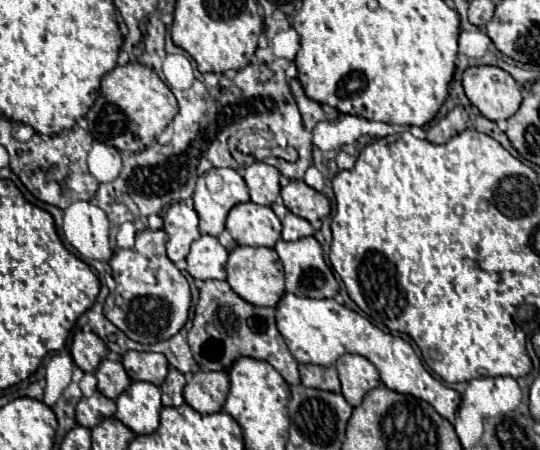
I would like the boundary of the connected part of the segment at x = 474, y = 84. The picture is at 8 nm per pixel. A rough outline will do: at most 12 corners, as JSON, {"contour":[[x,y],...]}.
{"contour":[[498,66],[462,74],[472,106],[488,120],[510,118],[522,102]]}

